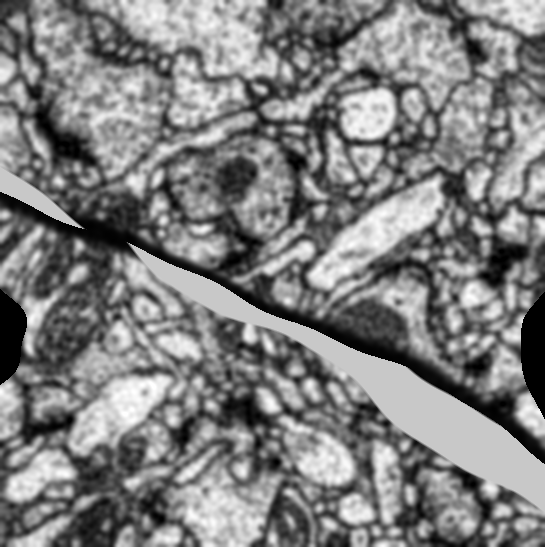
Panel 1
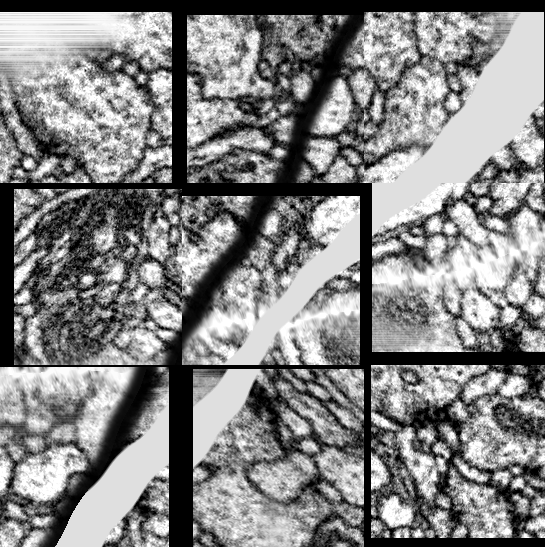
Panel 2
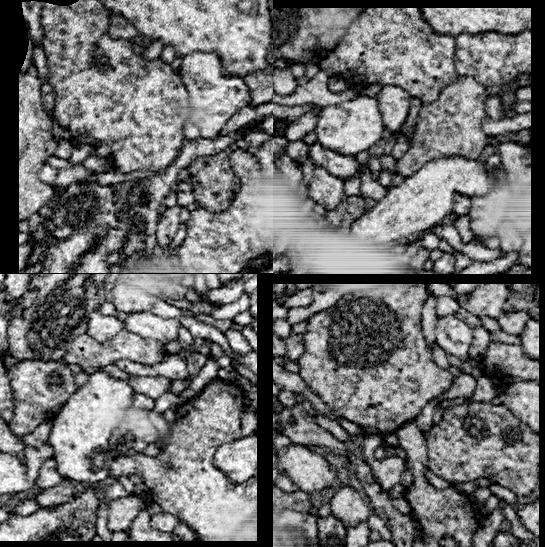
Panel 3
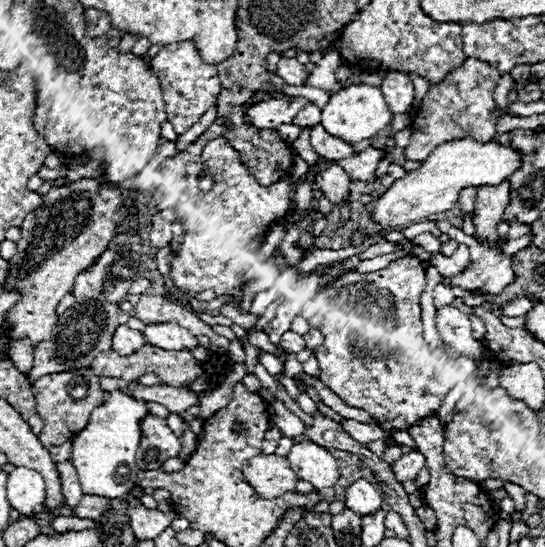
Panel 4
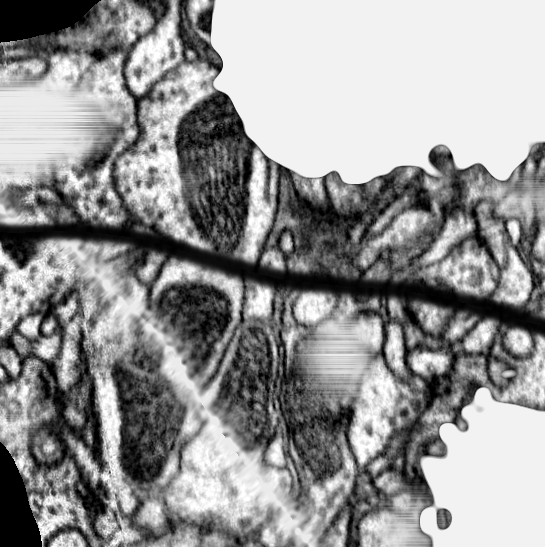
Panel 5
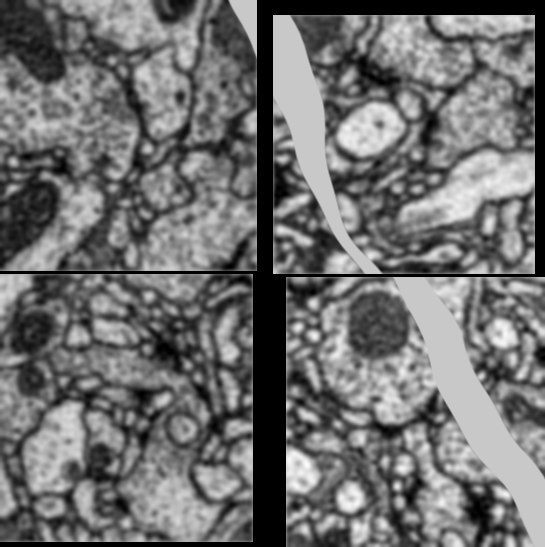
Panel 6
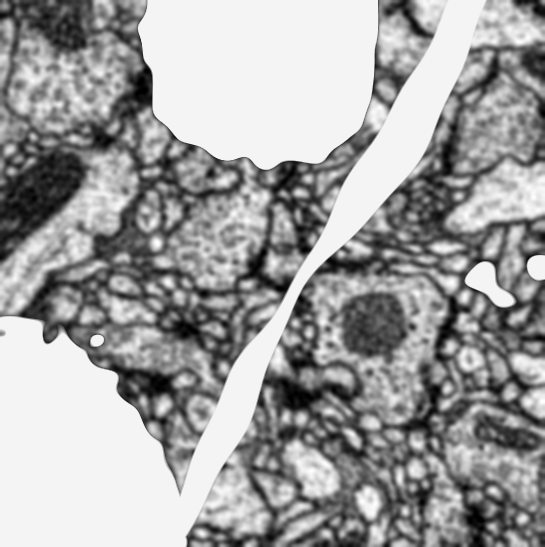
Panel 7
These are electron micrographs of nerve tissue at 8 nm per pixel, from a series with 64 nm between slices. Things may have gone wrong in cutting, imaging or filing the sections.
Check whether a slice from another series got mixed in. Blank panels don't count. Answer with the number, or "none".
5

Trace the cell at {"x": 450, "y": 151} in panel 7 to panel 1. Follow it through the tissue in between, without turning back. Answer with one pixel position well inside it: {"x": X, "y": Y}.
{"x": 463, "y": 130}

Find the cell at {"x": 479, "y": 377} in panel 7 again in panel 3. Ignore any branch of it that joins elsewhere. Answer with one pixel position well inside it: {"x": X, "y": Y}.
{"x": 465, "y": 385}

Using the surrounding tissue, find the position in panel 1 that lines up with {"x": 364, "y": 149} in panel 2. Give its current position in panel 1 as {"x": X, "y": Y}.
{"x": 413, "y": 160}

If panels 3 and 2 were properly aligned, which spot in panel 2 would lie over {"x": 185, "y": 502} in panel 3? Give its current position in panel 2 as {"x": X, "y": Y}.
{"x": 212, "y": 513}

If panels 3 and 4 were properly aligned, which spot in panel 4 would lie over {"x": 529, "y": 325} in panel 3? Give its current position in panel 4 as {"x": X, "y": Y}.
{"x": 527, "y": 308}

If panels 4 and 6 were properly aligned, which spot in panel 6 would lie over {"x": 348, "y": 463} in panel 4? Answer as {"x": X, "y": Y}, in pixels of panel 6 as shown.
{"x": 336, "y": 466}

